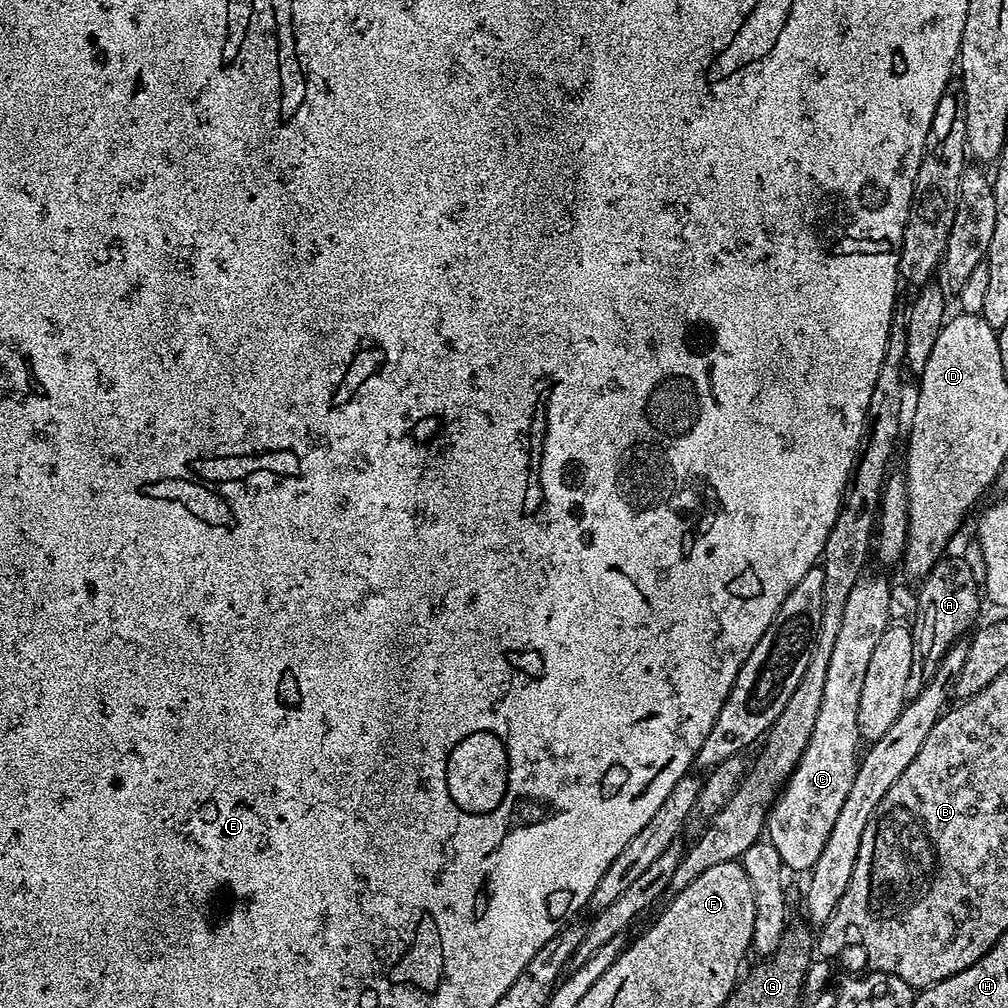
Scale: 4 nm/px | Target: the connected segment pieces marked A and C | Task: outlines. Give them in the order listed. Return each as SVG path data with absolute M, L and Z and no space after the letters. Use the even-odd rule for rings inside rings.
M951 556L940 559L922 580L924 586L920 590L920 625L915 625L914 628L916 653L910 670L910 682L906 682L909 698L924 689L937 666L944 660L948 649L963 637L960 635L975 622L976 615L980 612L982 584L978 579L977 569L975 572L966 561Z
M861 575L860 580L854 582L854 590L850 590L850 598L846 598L842 627L838 630L838 638L834 638L834 650L830 653L830 666L826 670L826 690L822 690L822 710L818 710L814 734L810 734L810 742L798 766L792 771L792 777L784 785L768 814L766 840L778 850L785 869L793 868L801 874L807 873L814 866L814 862L818 862L818 854L822 854L822 846L826 846L826 838L830 838L830 830L842 811L842 802L846 802L846 794L850 794L850 786L854 786L858 753L862 748L862 737L858 730L858 698L862 698L862 682L866 682L866 670L870 667L874 646L878 646L878 638L882 638L888 628L888 615L892 612L891 586L880 576L868 575Z

